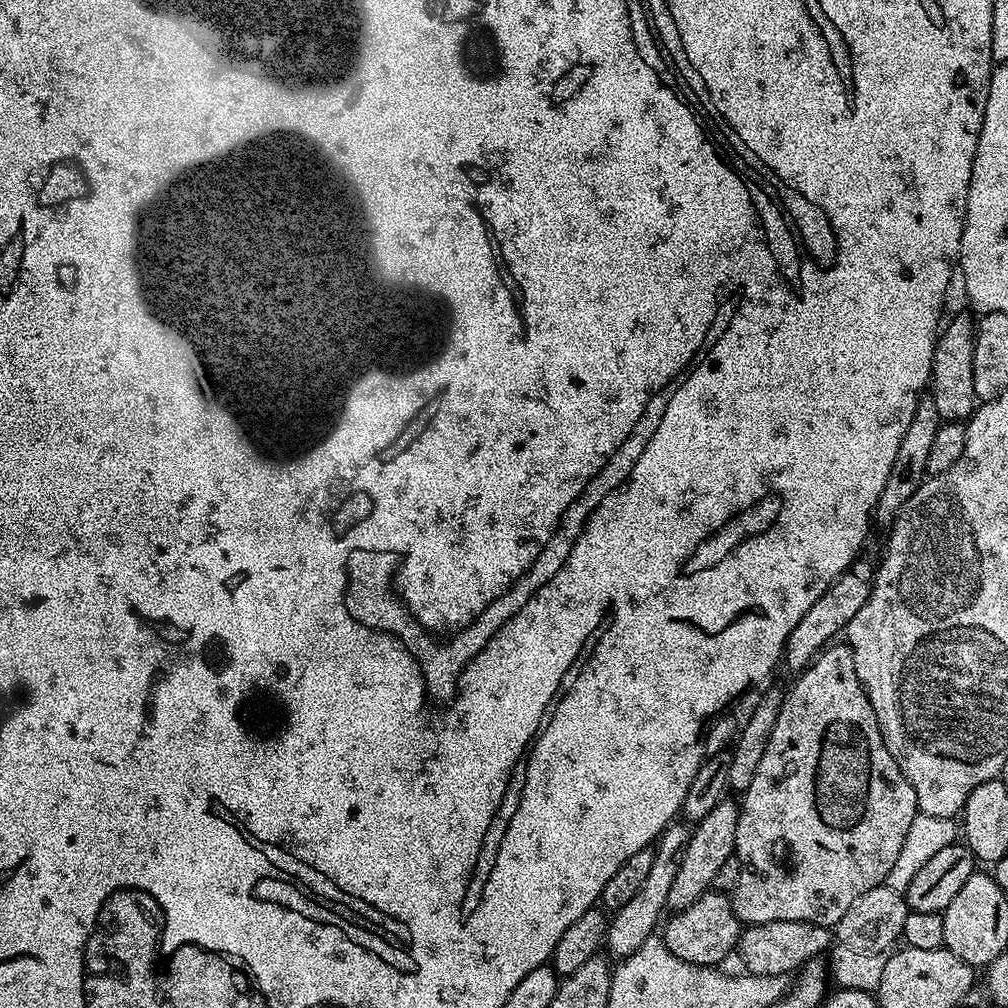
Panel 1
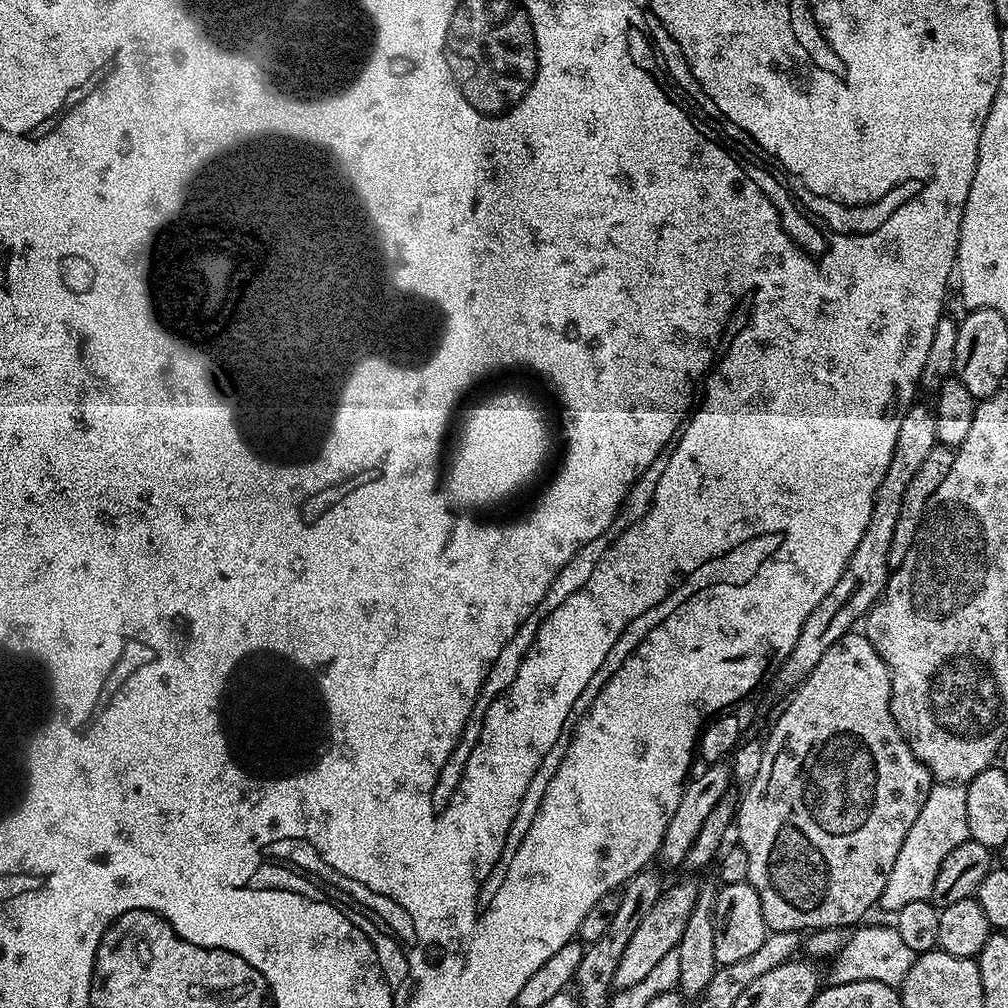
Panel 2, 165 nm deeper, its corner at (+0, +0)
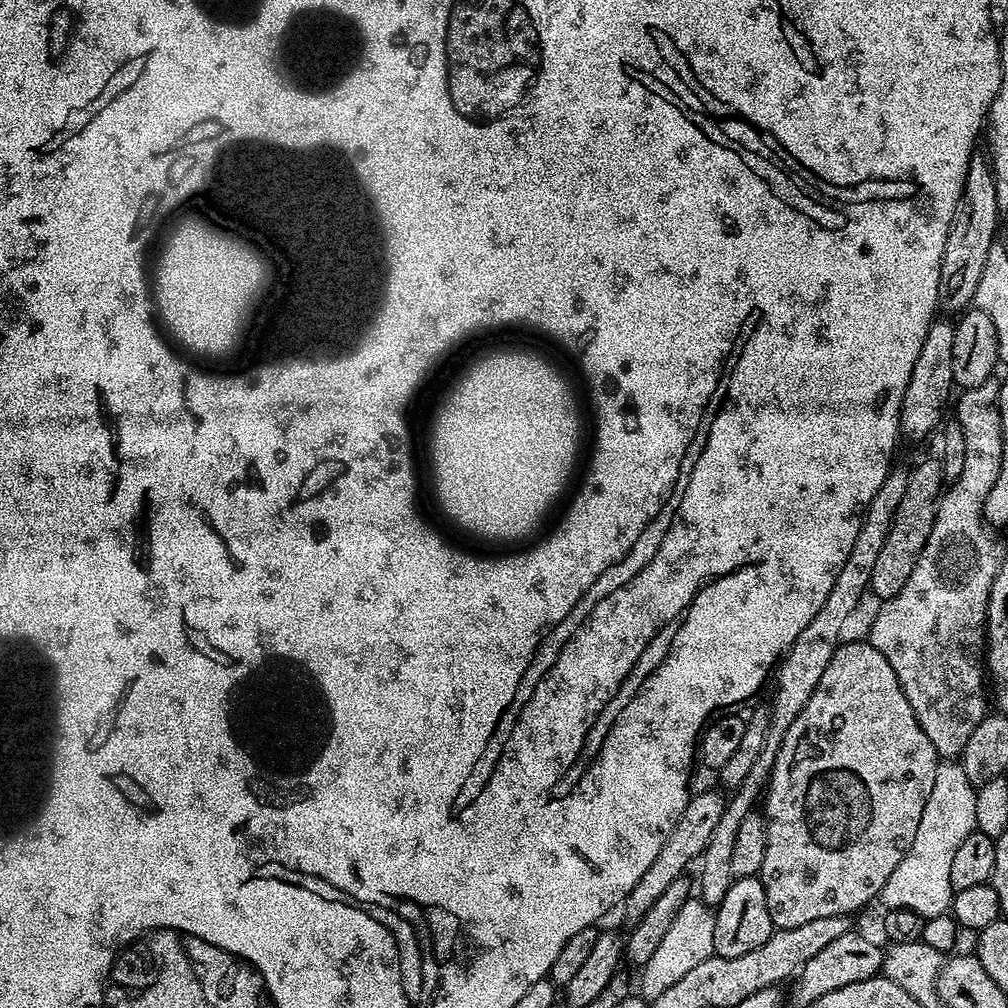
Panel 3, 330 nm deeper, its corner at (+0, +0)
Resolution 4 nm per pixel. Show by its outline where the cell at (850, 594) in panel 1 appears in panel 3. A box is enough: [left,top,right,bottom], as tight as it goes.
[900,318,955,440]

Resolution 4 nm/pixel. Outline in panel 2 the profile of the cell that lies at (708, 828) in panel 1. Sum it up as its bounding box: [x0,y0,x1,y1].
[612,880,700,992]

